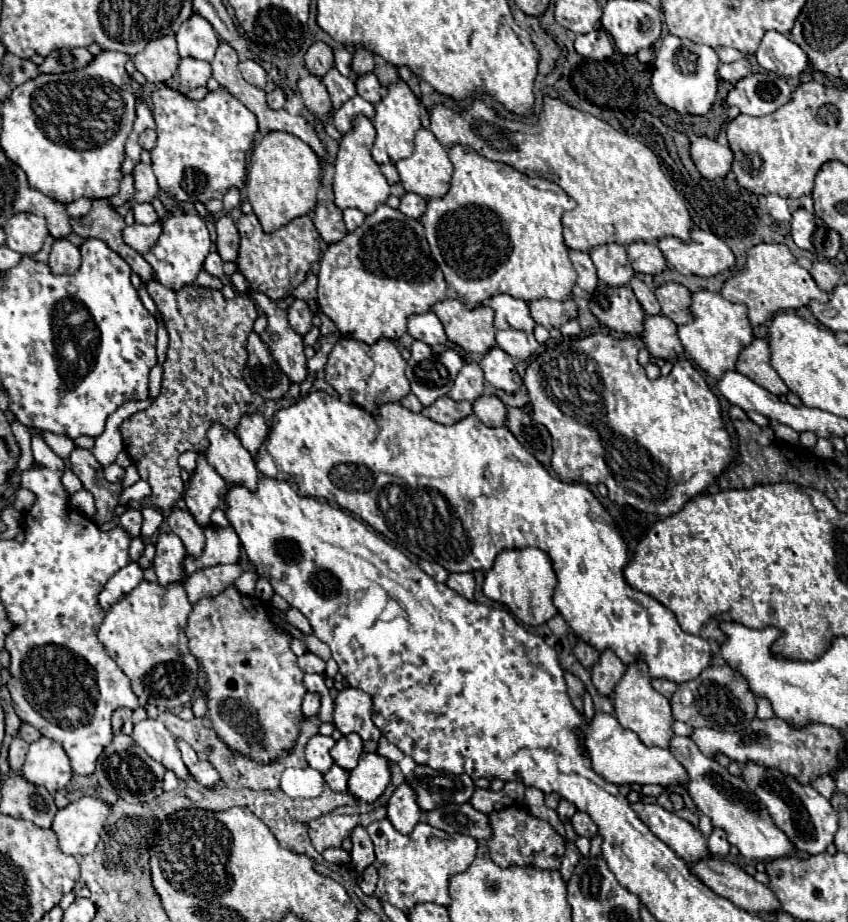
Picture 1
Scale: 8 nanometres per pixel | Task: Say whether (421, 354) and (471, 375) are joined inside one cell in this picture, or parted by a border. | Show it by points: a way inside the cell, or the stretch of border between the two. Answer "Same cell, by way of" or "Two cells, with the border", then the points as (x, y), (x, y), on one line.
Two cells, with the border (447, 396), (466, 360)

